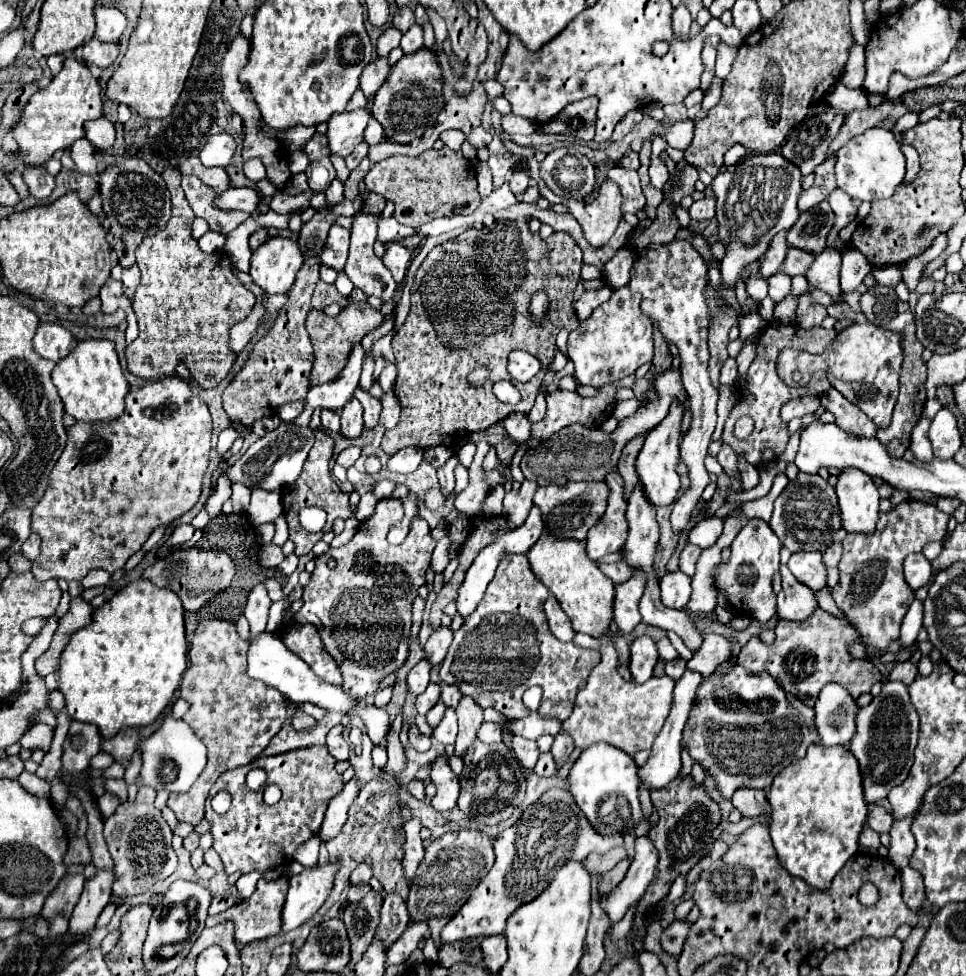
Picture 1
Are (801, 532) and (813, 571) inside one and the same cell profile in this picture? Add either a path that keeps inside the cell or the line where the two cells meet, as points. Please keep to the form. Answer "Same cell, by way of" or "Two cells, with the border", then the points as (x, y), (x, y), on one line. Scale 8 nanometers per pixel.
Two cells, with the border (792, 553), (820, 551)

